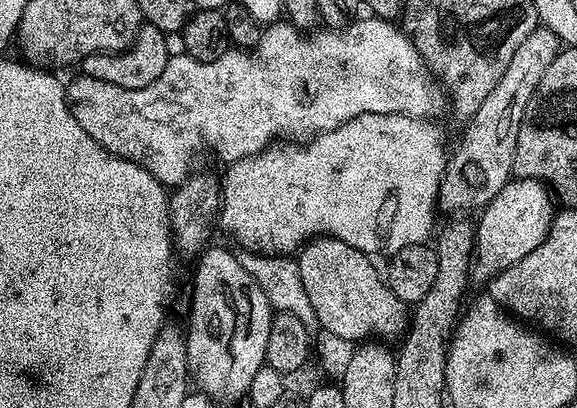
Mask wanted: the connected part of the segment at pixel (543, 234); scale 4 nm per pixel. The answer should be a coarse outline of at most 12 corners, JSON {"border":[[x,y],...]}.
{"border":[[529,176],[478,213],[478,263],[502,270],[545,242],[557,207]]}

